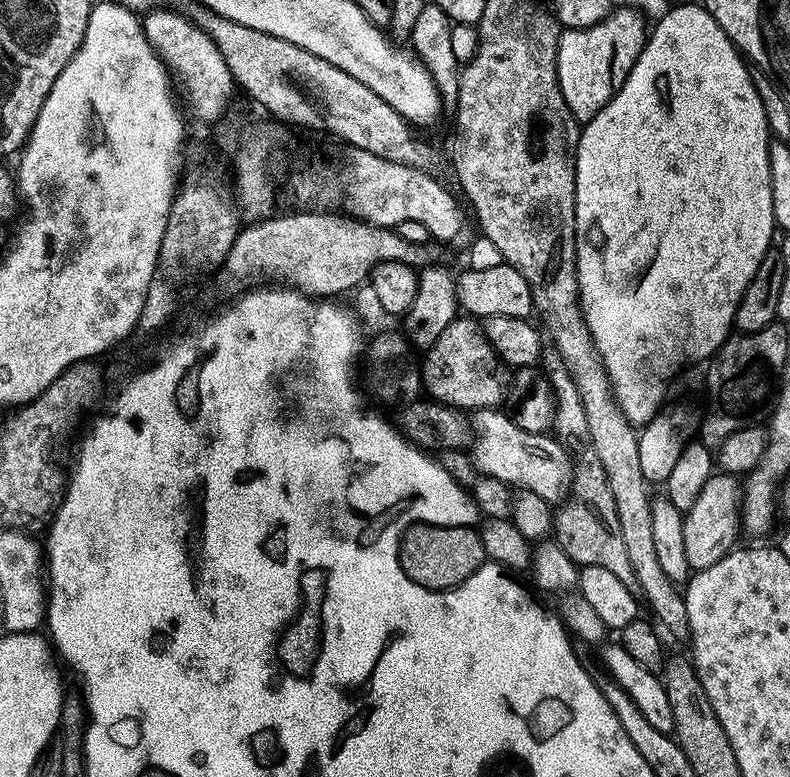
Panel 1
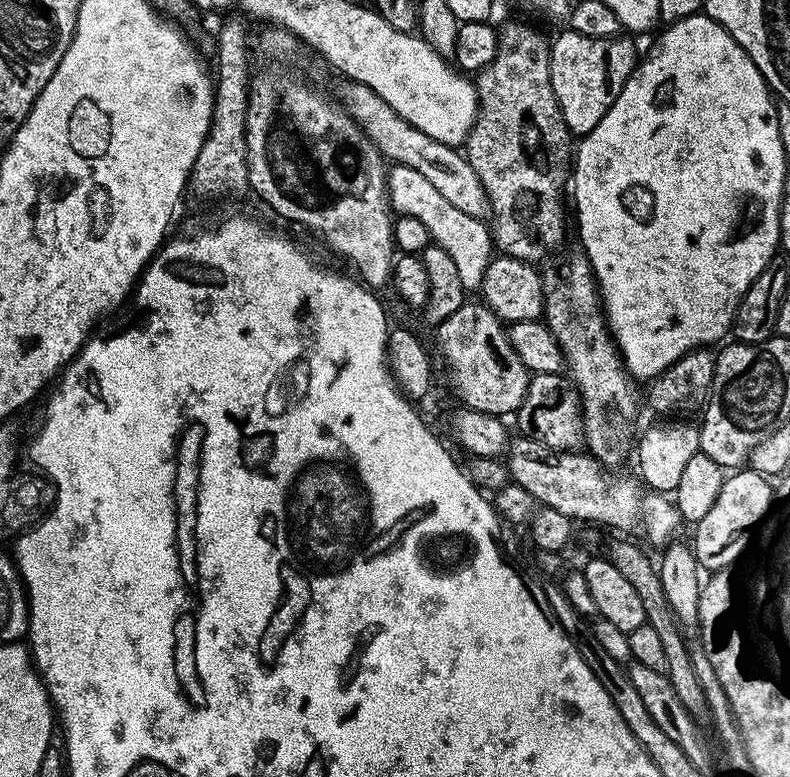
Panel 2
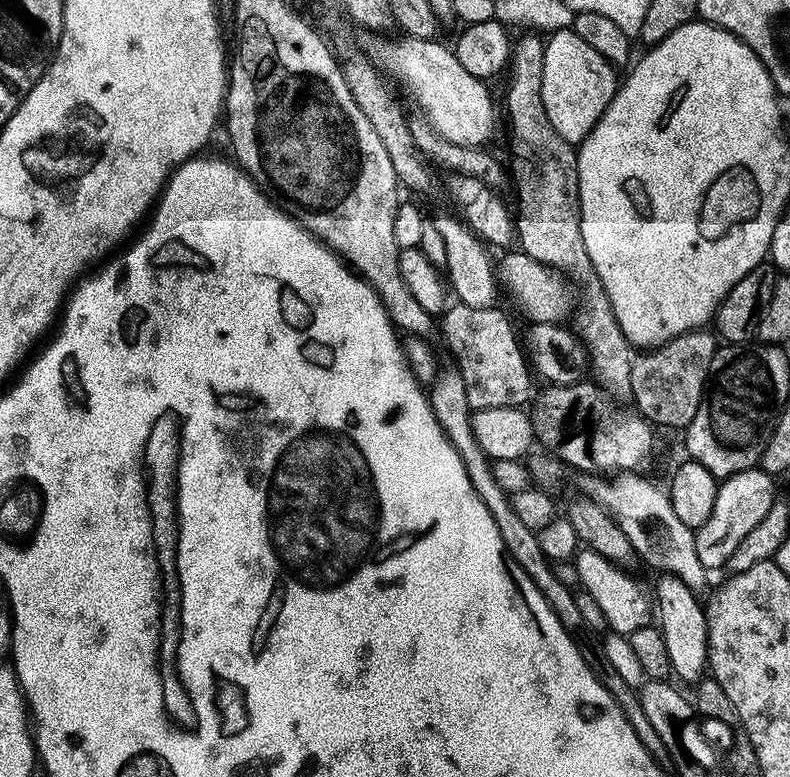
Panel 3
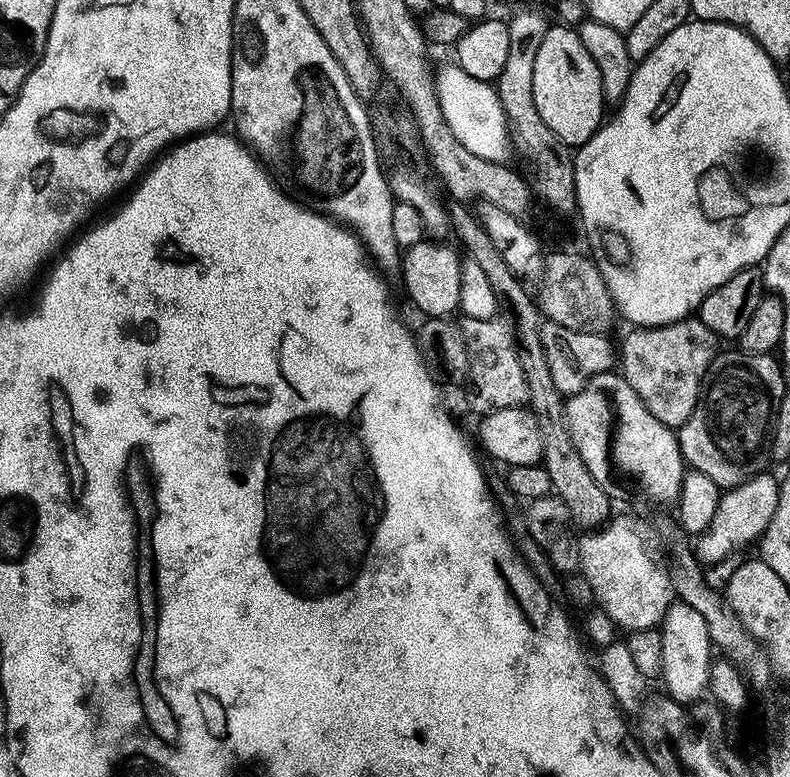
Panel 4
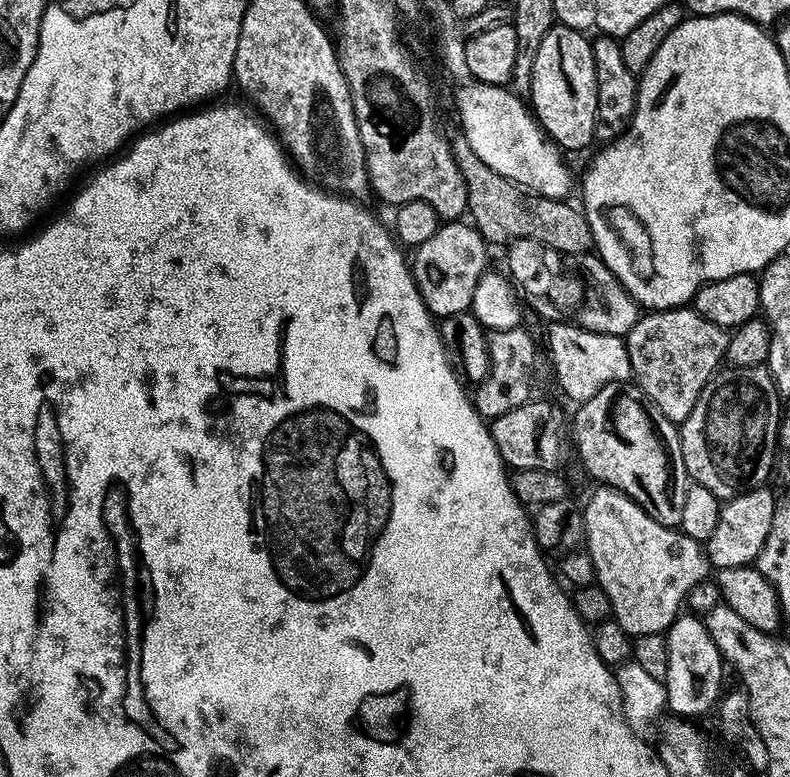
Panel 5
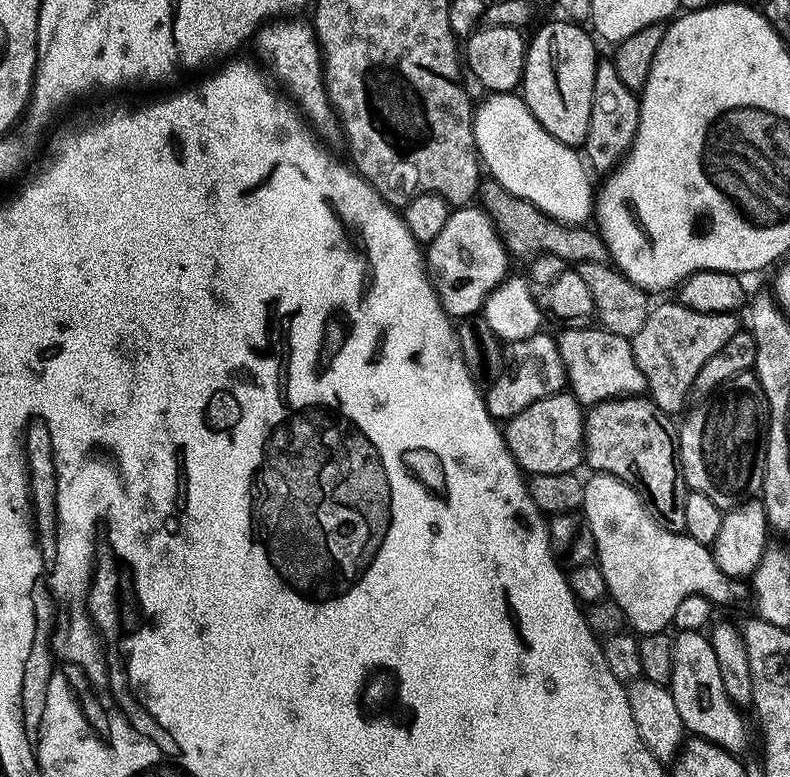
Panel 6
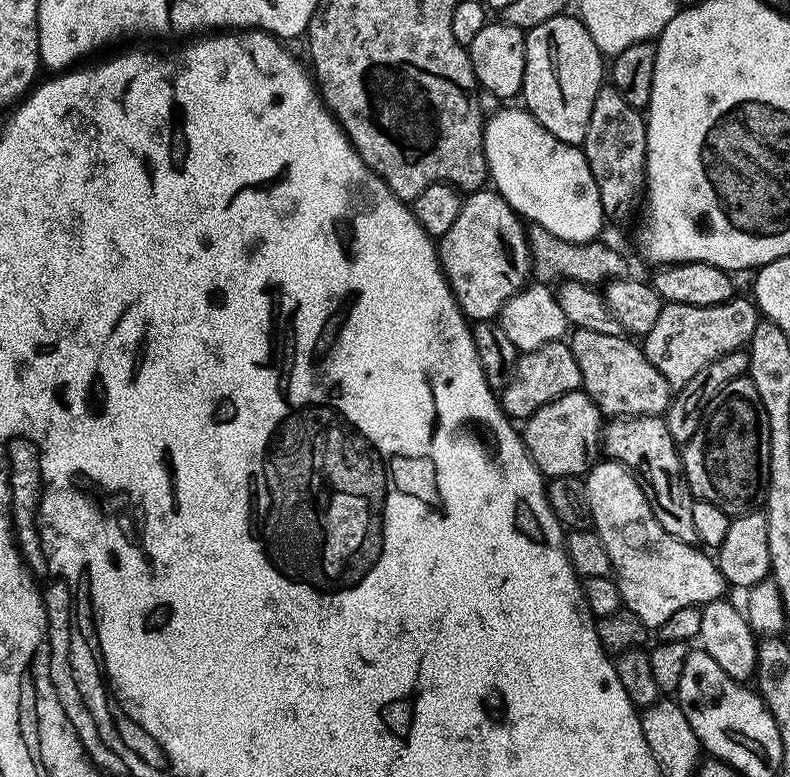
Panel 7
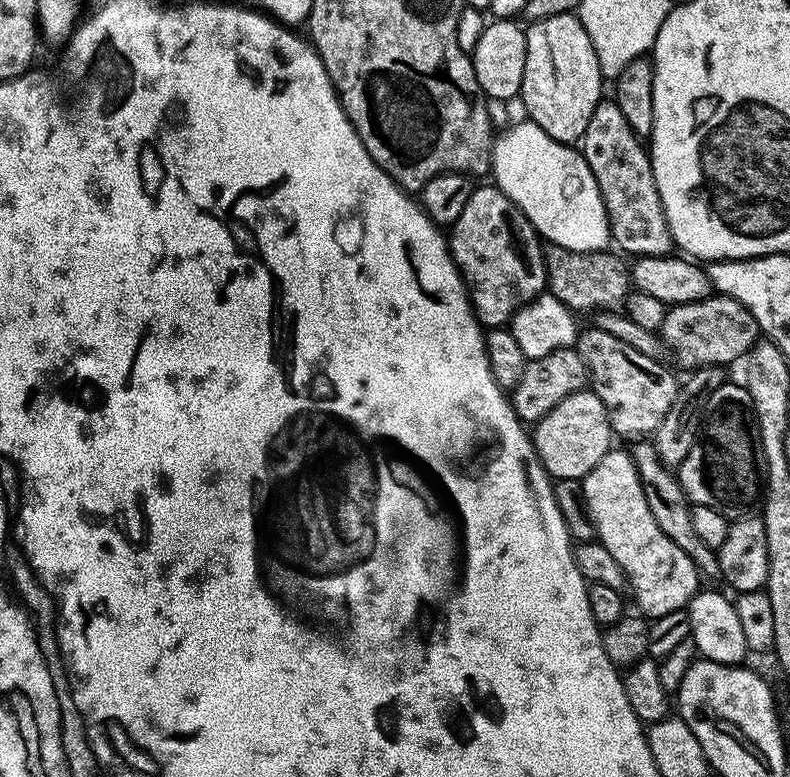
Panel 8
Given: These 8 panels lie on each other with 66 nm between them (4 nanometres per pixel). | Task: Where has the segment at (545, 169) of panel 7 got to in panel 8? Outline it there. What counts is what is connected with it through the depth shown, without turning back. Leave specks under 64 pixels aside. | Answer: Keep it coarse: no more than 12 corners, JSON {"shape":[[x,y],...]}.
{"shape":[[531,120],[495,137],[495,187],[549,245],[605,251],[583,151]]}

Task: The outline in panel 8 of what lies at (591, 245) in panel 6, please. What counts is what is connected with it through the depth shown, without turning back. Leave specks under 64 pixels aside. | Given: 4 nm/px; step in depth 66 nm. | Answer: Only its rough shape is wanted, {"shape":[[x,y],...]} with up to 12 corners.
{"shape":[[545,249],[549,295],[573,312],[621,311],[619,253]]}

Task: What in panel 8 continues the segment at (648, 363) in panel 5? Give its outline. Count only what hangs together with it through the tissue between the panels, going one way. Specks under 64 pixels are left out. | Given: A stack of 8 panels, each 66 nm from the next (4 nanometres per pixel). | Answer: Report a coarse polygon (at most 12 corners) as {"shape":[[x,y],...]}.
{"shape":[[729,296],[671,305],[658,333],[692,366],[743,361],[761,339]]}

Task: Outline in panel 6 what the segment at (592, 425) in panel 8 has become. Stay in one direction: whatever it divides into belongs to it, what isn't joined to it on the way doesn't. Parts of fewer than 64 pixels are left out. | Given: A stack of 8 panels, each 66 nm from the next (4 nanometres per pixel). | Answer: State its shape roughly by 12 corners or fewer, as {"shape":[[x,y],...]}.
{"shape":[[561,390],[503,425],[525,473],[585,463],[579,400]]}

